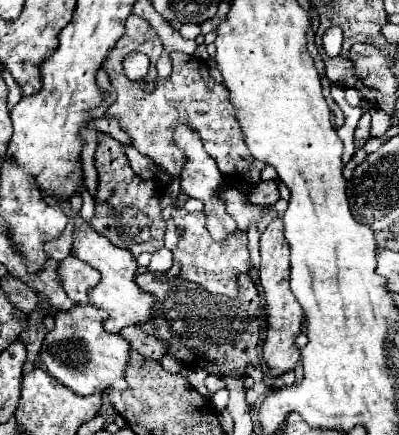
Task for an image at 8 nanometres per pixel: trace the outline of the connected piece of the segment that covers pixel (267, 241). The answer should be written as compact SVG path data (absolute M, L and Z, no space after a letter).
M276 217L266 231L260 237L260 255L262 255L262 263L260 263L260 285L264 289L264 301L266 301L266 317L268 317L268 337L262 349L262 357L264 363L268 365L272 375L282 375L290 369L296 367L298 357L300 357L300 349L296 347L296 337L300 333L302 327L302 319L304 319L304 311L302 305L298 303L298 299L292 295L290 285L288 285L288 275L290 275L290 249L288 243L284 239L284 223L280 217Z

